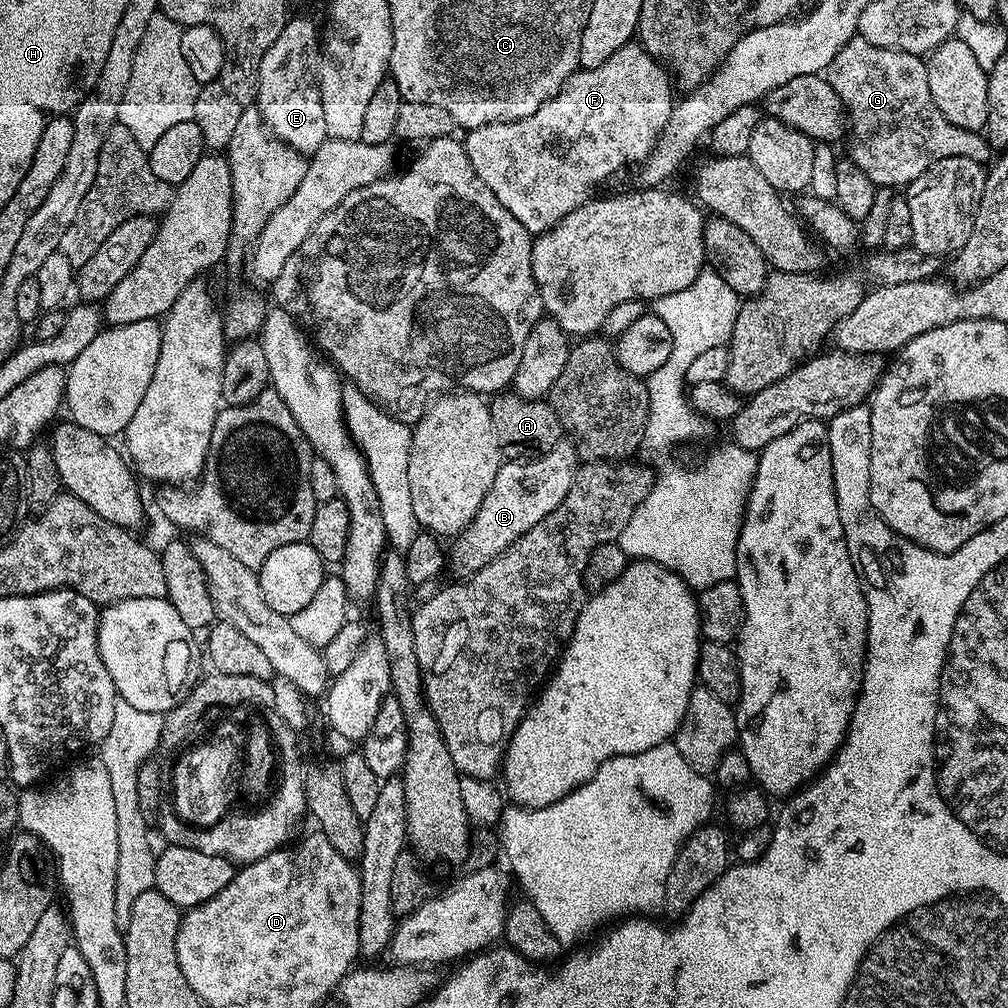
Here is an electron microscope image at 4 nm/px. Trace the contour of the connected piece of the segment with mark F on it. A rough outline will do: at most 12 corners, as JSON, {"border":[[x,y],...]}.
{"border":[[640,43],[573,72],[466,158],[548,232],[666,126],[674,80]]}

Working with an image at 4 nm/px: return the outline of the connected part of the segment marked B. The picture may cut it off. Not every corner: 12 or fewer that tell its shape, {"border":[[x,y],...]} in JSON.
{"border":[[576,448],[501,463],[478,514],[450,548],[473,576],[546,514],[574,482]]}

